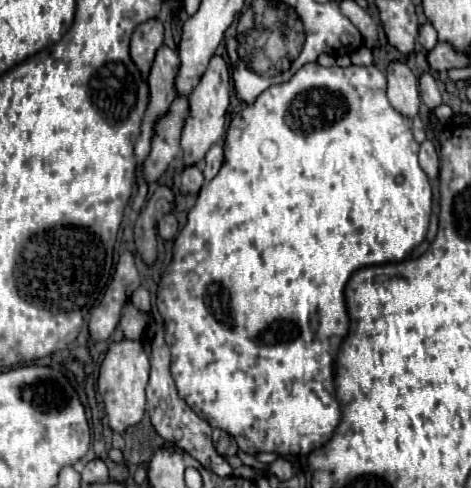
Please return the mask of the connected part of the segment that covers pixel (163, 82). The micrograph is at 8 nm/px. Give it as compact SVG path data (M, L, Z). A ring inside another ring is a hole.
M161 46L157 50L151 76L149 76L149 88L151 88L151 102L141 126L141 138L151 138L153 136L153 122L161 118L171 102L175 100L175 76L179 70L179 56L173 48Z

